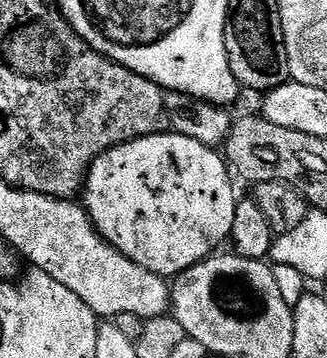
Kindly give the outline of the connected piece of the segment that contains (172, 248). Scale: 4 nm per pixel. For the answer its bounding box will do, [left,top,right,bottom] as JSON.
[81,133,237,277]

